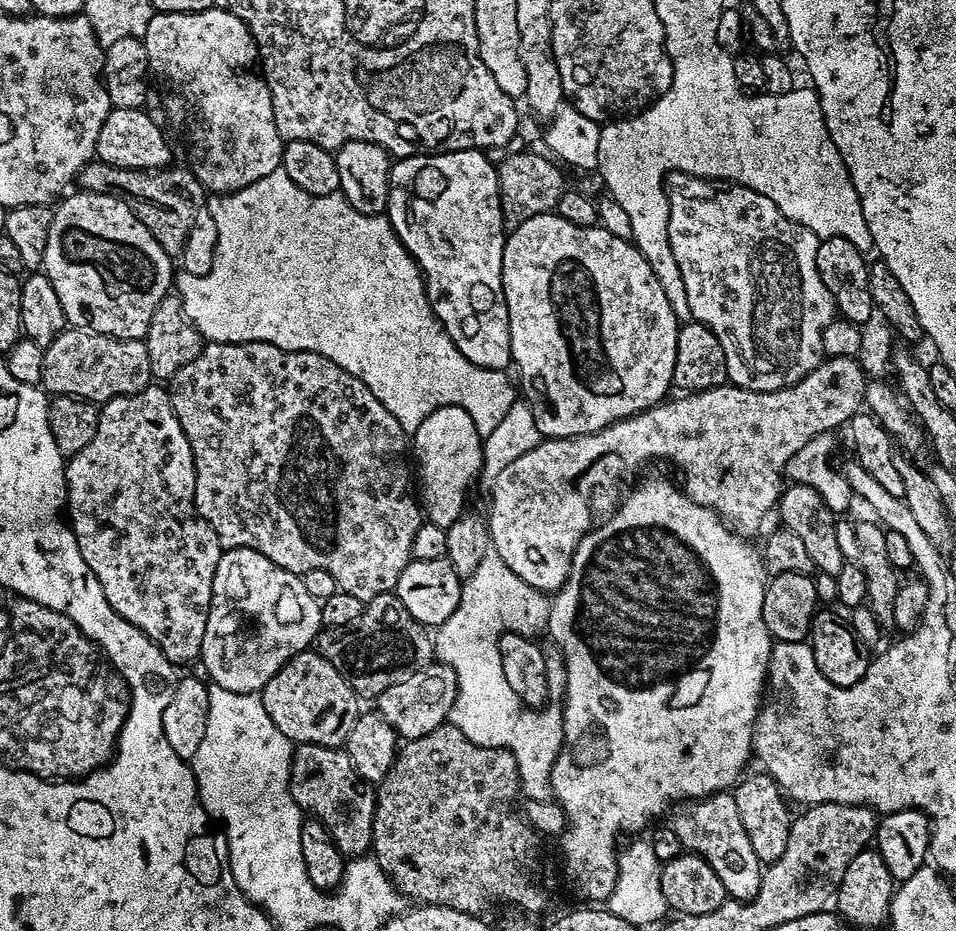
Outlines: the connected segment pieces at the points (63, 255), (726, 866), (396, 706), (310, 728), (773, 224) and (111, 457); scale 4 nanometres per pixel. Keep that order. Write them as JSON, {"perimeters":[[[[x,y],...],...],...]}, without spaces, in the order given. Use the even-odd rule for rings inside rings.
{"perimeters":[[[[83,190],[67,196],[52,214],[42,272],[50,278],[68,324],[123,340],[143,340],[158,302],[174,284],[169,249],[157,242],[155,231],[136,217],[137,209],[127,200]]],[[[731,791],[716,792],[698,800],[685,803],[679,809],[670,826],[678,834],[684,852],[701,856],[722,878],[729,897],[733,900],[748,900],[748,894],[758,894],[762,865],[758,854],[750,847],[750,837],[746,835],[746,826],[742,826],[742,817],[738,815],[738,802]]],[[[441,667],[440,672],[432,671],[425,670],[410,674],[402,678],[402,682],[382,690],[380,696],[375,697],[374,704],[377,704],[375,707],[378,709],[379,716],[396,731],[401,741],[407,742],[430,734],[430,730],[434,730],[449,719],[452,709],[456,706],[454,670]]],[[[316,650],[299,652],[286,661],[258,695],[262,706],[266,706],[266,714],[270,714],[270,722],[274,722],[293,745],[317,744],[338,748],[348,742],[350,730],[356,725],[358,694]]],[[[668,172],[667,179],[668,187],[666,187],[666,193],[669,196],[670,249],[674,254],[674,262],[678,264],[678,269],[681,270],[681,278],[686,286],[687,301],[692,311],[692,319],[706,325],[717,336],[722,350],[725,351],[725,364],[722,368],[725,373],[728,372],[727,379],[738,388],[745,388],[751,392],[762,392],[762,362],[754,362],[754,360],[746,362],[746,354],[742,354],[742,348],[738,344],[734,344],[734,340],[730,340],[730,336],[724,334],[724,308],[776,308],[776,306],[792,306],[792,276],[798,276],[798,280],[802,282],[802,286],[798,290],[800,296],[794,298],[794,300],[800,306],[806,304],[808,308],[818,308],[820,288],[824,284],[822,278],[818,278],[818,266],[816,265],[816,255],[818,254],[820,240],[806,226],[786,218],[786,214],[782,214],[782,210],[778,210],[778,206],[774,206],[774,202],[770,202],[770,198],[766,194],[758,194],[758,190],[750,190],[744,184],[727,180],[708,180],[705,176],[688,176],[684,172]]],[[[149,386],[133,396],[119,396],[106,401],[100,408],[98,430],[94,430],[94,438],[90,438],[89,444],[82,446],[82,450],[78,450],[78,454],[67,461],[66,475],[68,477],[66,516],[70,521],[72,533],[76,536],[78,550],[86,566],[90,566],[94,578],[98,578],[98,586],[102,586],[102,594],[106,602],[110,602],[112,609],[123,620],[130,622],[138,630],[142,630],[142,634],[146,634],[146,638],[150,638],[150,642],[154,642],[158,650],[162,650],[164,657],[174,666],[191,665],[202,650],[202,634],[206,634],[206,618],[210,614],[214,574],[218,570],[222,549],[218,542],[218,534],[214,534],[212,527],[200,517],[200,512],[196,509],[194,458],[190,450],[190,442],[174,414],[167,391],[160,386]]]]}

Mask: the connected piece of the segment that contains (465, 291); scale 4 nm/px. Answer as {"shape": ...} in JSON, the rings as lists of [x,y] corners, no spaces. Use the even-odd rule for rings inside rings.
{"shape":[[[466,148],[463,152],[444,152],[438,155],[438,168],[440,172],[444,172],[446,177],[446,188],[448,196],[446,199],[438,199],[433,204],[425,204],[425,206],[416,207],[409,211],[404,207],[404,192],[398,186],[407,185],[409,183],[409,165],[404,162],[396,162],[392,165],[391,183],[396,186],[389,187],[388,190],[388,206],[386,215],[388,221],[392,223],[392,229],[398,234],[398,238],[404,243],[404,249],[416,260],[416,265],[422,270],[422,279],[424,281],[424,289],[428,291],[428,301],[432,304],[432,313],[440,319],[440,324],[446,330],[446,334],[450,334],[450,338],[454,342],[454,346],[458,346],[460,353],[472,360],[474,366],[479,368],[489,368],[490,370],[504,370],[512,364],[512,351],[510,350],[510,326],[508,325],[508,311],[506,310],[506,298],[502,290],[502,254],[504,253],[504,242],[506,239],[506,225],[504,215],[502,214],[502,204],[500,203],[500,178],[498,168],[495,163],[491,164],[487,160],[483,151]]]}

